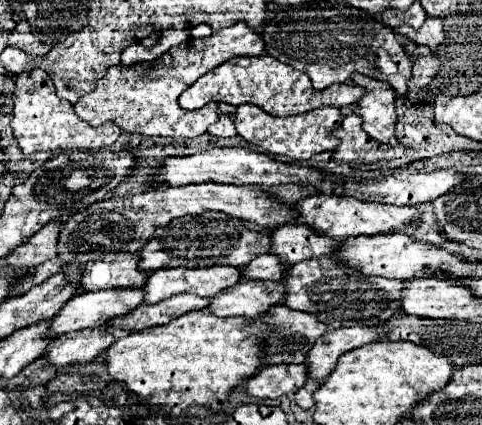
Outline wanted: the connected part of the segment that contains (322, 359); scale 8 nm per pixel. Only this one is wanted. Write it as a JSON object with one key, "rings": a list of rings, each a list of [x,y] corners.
{"rings":[[[355,325],[349,329],[329,329],[313,345],[311,355],[307,355],[309,377],[315,381],[323,381],[337,367],[337,361],[343,353],[373,341],[385,341],[385,339],[387,339],[387,331],[383,327]]]}

